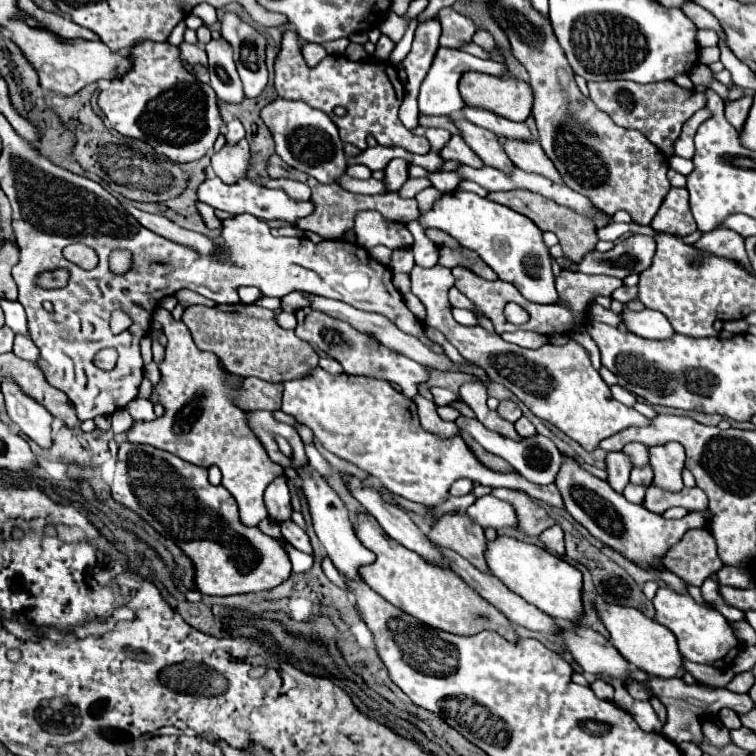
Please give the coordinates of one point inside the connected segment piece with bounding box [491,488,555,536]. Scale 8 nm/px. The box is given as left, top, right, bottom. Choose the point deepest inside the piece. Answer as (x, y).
(533, 519)

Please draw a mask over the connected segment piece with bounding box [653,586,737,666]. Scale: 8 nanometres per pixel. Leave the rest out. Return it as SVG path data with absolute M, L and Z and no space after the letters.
M667 586L659 588L655 598L655 620L669 628L679 644L679 652L683 658L697 662L697 664L709 664L709 666L719 666L719 660L727 662L727 656L737 652L735 644L737 638L729 626L729 622L713 608L697 604L689 594L679 594Z

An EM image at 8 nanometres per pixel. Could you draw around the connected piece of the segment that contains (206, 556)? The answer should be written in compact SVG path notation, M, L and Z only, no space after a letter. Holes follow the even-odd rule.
M123 442L117 452L111 494L117 502L141 514L157 532L171 538L193 560L197 570L195 582L203 594L263 592L279 586L291 574L285 548L259 528L247 528L239 520L233 496L223 486L209 484L207 470L201 466L153 446ZM127 476L133 480L129 482Z

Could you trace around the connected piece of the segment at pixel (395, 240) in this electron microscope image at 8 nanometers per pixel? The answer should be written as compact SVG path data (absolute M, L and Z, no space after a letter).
M363 210L355 216L355 226L357 242L363 248L373 248L377 244L383 244L391 250L397 248L409 248L413 244L413 236L407 230L405 224L395 224L375 210Z

